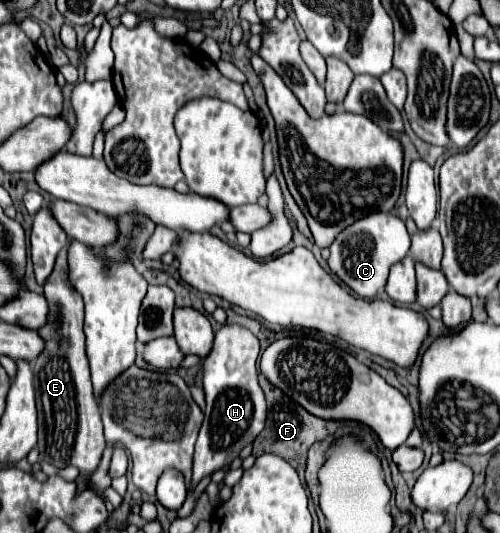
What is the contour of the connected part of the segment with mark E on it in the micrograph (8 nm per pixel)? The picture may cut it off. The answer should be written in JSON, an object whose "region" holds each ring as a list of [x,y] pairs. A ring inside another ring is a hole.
{"region":[[[63,247],[57,255],[55,269],[51,277],[47,279],[47,285],[43,289],[47,305],[49,305],[49,315],[47,323],[37,329],[39,337],[45,343],[43,353],[31,363],[33,373],[35,373],[35,401],[37,401],[37,419],[39,419],[39,441],[37,449],[39,455],[57,467],[65,465],[75,465],[81,469],[81,477],[77,479],[79,491],[87,489],[85,487],[85,477],[97,469],[101,461],[101,453],[105,449],[105,437],[103,437],[103,423],[99,415],[99,407],[95,397],[91,395],[91,379],[89,379],[89,369],[87,369],[87,357],[85,357],[85,335],[83,335],[83,299],[75,291],[75,287],[69,281],[69,265],[67,265],[67,247]]]}

